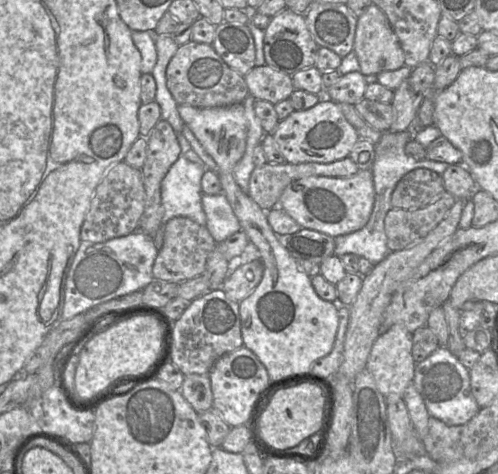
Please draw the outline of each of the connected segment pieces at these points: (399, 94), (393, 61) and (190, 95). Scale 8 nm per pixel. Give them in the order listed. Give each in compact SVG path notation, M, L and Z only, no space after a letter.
M409 77L394 90L392 108L394 121L387 132L397 133L407 130L414 121L424 99L422 93L416 92L409 84Z
M373 3L357 19L352 50L363 75L378 75L405 65L398 37L384 12Z
M190 40L178 47L166 69L167 87L177 104L197 108L240 104L249 95L244 76L229 67L211 44Z

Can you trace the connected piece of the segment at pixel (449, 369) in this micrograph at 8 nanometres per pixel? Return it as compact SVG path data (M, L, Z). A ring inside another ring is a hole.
M438 347L424 361L416 363L412 384L423 398L429 415L449 426L465 424L480 410L471 391L469 370L447 347Z

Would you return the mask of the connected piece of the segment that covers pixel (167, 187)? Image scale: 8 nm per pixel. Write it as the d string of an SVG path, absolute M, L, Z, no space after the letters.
M180 155L164 177L161 183L162 222L152 236L158 251L163 245L164 226L170 219L183 216L206 225L206 214L201 201L201 179L204 172L203 166Z

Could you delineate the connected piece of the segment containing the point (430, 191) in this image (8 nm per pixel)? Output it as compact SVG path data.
M425 168L406 173L396 184L391 197L392 208L419 209L444 192L441 175Z

